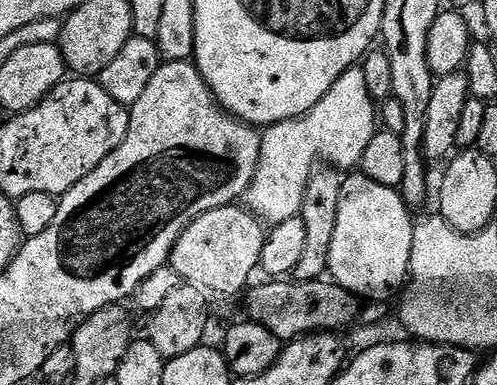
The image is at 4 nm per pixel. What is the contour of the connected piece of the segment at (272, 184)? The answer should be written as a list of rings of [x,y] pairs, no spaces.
[[[359,67],[348,69],[308,113],[263,130],[258,163],[252,182],[248,184],[246,208],[269,226],[297,216],[308,180],[317,168],[316,160],[325,157],[329,166],[341,171],[355,170],[362,159],[362,151],[366,151],[366,143],[370,143],[377,131],[378,105],[366,91],[365,76]]]

